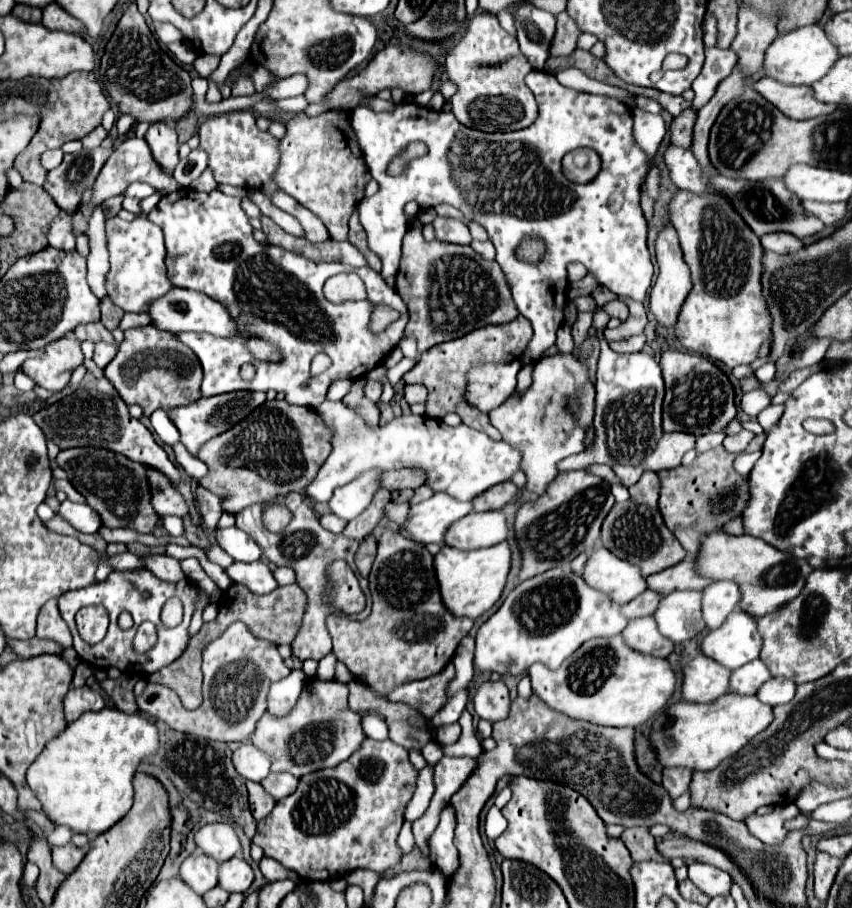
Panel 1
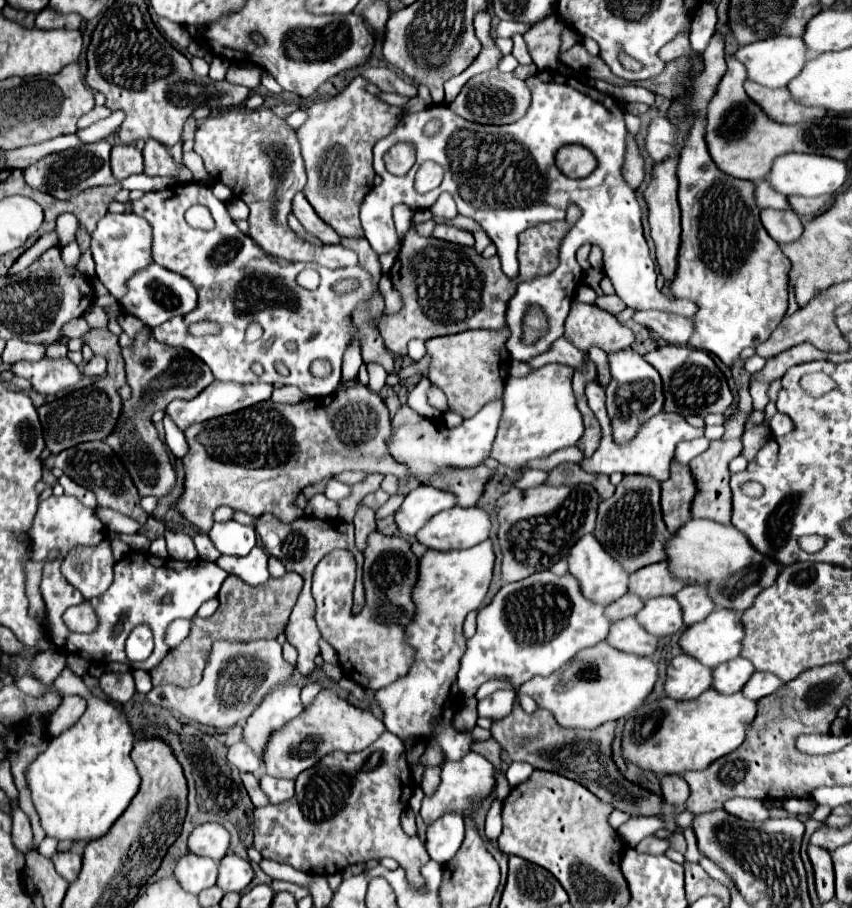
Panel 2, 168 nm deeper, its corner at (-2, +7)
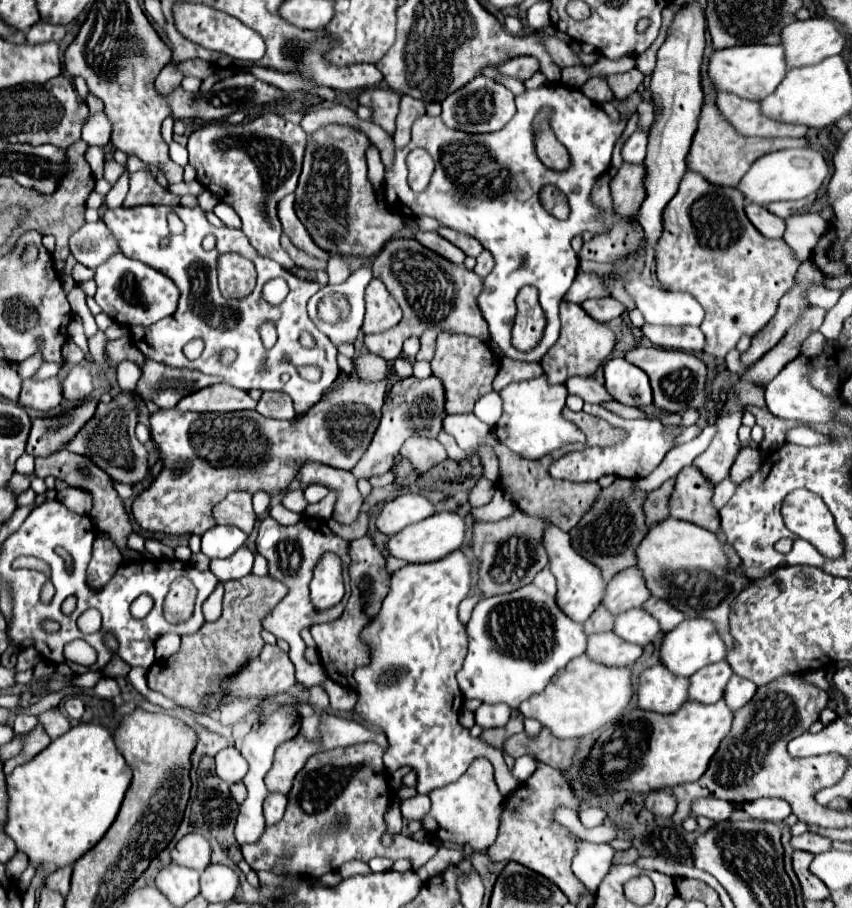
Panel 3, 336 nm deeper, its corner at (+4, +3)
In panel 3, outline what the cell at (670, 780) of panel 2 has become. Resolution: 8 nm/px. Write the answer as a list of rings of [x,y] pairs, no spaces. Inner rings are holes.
[[[657,790],[645,796],[645,808],[649,808],[649,812],[653,812],[655,816],[665,816],[671,818],[675,814],[677,802],[671,796],[671,792],[667,790]]]

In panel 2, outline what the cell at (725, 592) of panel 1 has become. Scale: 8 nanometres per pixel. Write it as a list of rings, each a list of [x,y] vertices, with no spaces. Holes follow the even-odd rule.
[[[699,584],[685,586],[683,590],[679,590],[675,594],[675,598],[683,606],[685,626],[691,626],[691,624],[705,620],[707,614],[711,614],[715,610],[715,602],[711,600],[711,596],[707,596],[707,588],[699,586]]]

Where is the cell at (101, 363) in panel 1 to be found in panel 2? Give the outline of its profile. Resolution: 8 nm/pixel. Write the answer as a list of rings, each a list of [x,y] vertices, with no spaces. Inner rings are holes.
[[[93,354],[93,358],[87,362],[85,366],[85,376],[101,376],[107,368],[107,360],[105,356],[99,356],[99,354]]]

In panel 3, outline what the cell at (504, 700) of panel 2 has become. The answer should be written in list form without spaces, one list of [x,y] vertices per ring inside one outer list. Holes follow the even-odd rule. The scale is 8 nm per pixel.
[[[481,704],[475,710],[475,724],[481,726],[483,730],[499,728],[499,726],[505,726],[507,724],[509,714],[511,714],[511,708],[507,708],[505,704],[495,704],[495,706]]]

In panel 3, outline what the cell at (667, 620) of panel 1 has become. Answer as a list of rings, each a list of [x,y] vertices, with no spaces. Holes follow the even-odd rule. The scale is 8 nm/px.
[[[633,608],[615,618],[613,632],[621,636],[625,642],[647,646],[659,634],[659,624],[643,608]]]

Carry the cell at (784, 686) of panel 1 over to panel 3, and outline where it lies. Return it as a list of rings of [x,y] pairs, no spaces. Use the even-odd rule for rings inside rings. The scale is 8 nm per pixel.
[[[735,674],[725,688],[723,700],[725,700],[725,704],[729,704],[731,710],[739,710],[741,706],[745,706],[753,698],[755,690],[757,690],[757,684],[753,684],[751,680],[745,680],[745,678]]]

